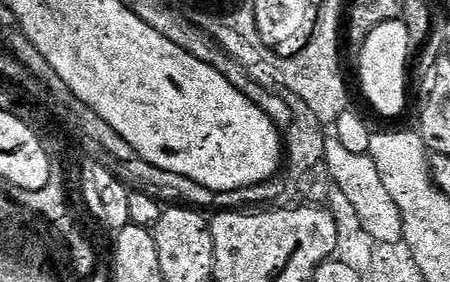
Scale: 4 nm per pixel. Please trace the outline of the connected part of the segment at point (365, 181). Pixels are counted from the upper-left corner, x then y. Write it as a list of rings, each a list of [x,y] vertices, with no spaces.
[[[331,134],[327,136],[327,164],[338,191],[343,192],[357,210],[357,216],[364,230],[381,242],[402,241],[401,210],[397,210],[397,202],[393,202],[389,190],[385,190],[385,182],[381,180],[381,174],[377,172],[377,166],[371,161],[370,155],[362,156],[353,154],[353,150],[345,150],[345,146],[341,146],[339,137]]]

